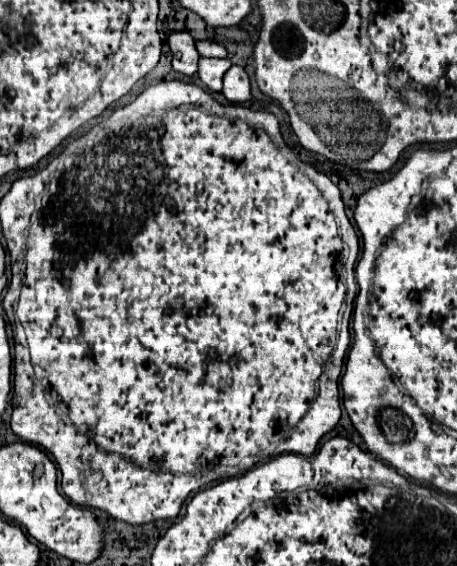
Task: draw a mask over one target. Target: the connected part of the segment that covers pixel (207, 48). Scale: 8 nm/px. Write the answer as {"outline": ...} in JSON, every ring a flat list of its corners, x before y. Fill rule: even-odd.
{"outline":[[198,40,196,48,200,56,210,56,210,58,226,58,226,48,214,40]]}

